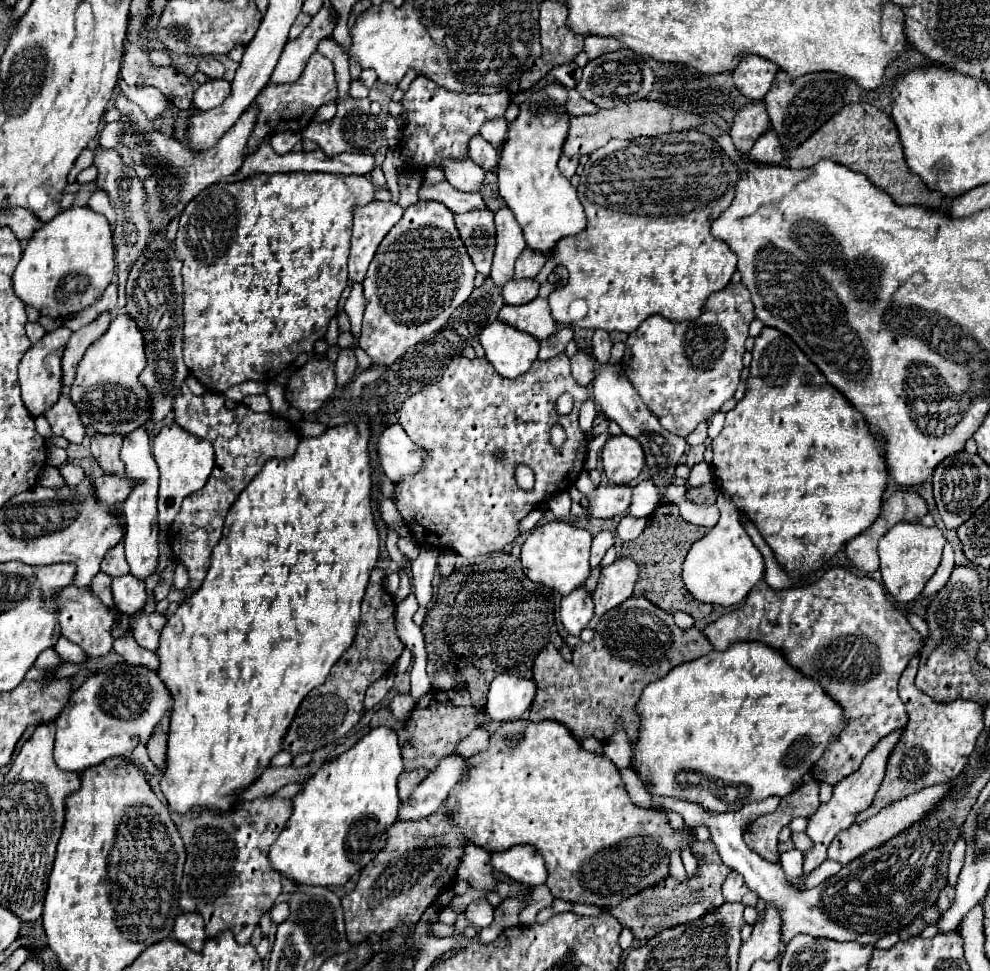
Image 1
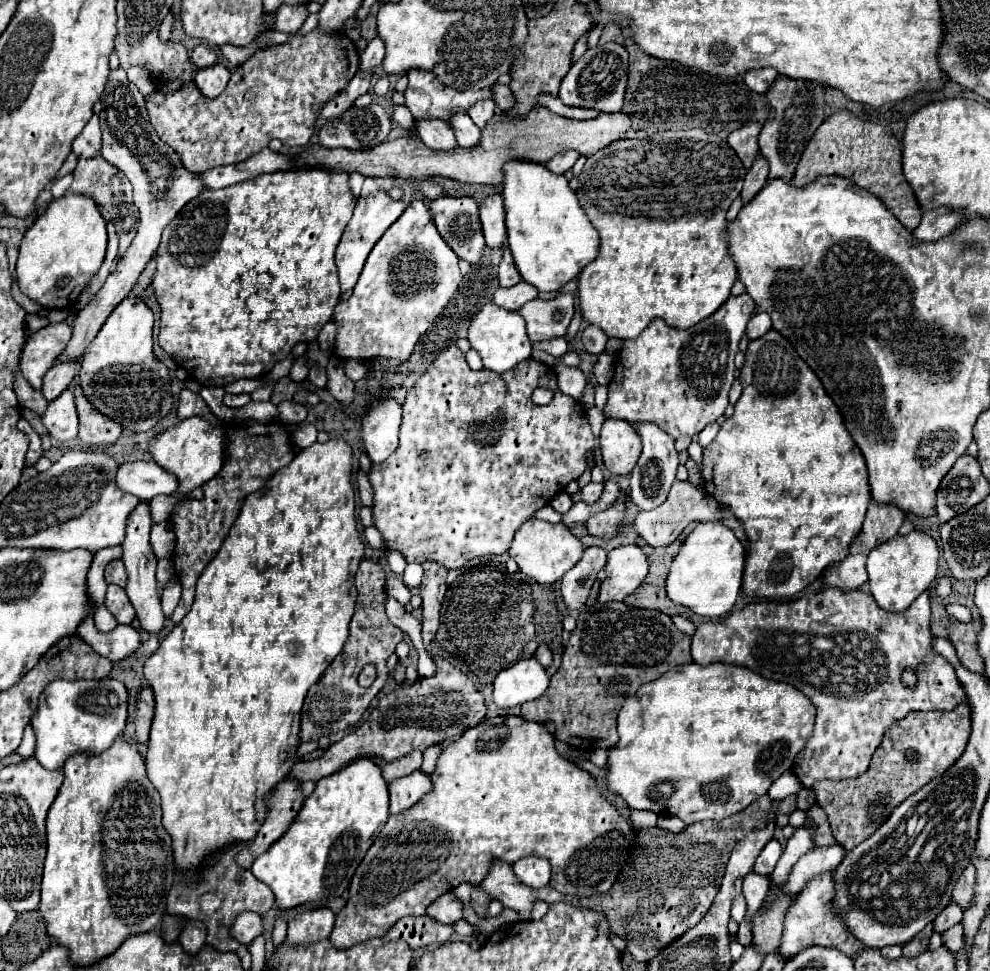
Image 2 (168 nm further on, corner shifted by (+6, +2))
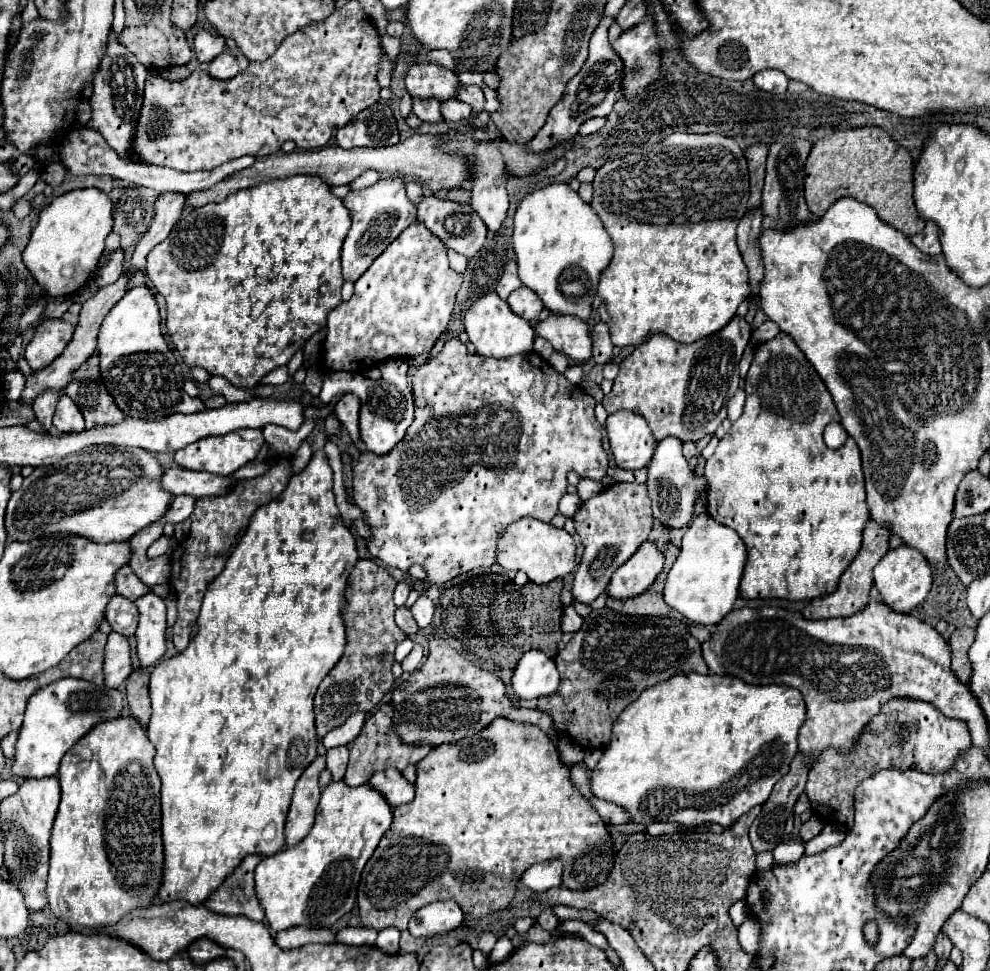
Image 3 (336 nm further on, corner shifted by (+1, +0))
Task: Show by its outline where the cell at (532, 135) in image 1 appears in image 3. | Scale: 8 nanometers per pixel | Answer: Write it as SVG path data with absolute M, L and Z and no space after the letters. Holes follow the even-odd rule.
M556 182L546 184L542 188L532 190L526 194L514 214L514 234L512 244L516 252L518 262L518 276L522 284L530 290L534 290L544 306L554 314L574 314L582 320L588 320L590 316L590 304L596 298L596 286L598 286L598 274L610 264L612 258L612 240L608 232L604 230L600 218L594 214L590 204L582 202L578 192L574 192L568 184Z

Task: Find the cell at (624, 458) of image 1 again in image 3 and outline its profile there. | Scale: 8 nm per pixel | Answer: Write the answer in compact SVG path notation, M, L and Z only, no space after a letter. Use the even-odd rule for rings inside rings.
M630 410L614 412L606 420L606 432L618 468L640 470L648 466L656 440L642 416Z

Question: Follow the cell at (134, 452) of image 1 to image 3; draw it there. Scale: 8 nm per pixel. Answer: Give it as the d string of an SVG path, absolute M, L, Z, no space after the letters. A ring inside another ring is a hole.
M152 592L140 596L134 604L140 612L136 630L138 658L142 666L154 666L166 652L166 606L164 600Z

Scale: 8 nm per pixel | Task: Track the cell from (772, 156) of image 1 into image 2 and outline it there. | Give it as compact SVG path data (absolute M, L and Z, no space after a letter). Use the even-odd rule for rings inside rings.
M757 156L751 170L747 172L747 178L745 178L745 186L741 190L741 202L747 204L753 200L753 196L757 196L757 192L767 184L767 160L763 156Z

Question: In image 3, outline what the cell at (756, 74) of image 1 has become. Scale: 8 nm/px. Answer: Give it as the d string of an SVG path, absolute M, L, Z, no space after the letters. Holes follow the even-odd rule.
M760 70L752 80L758 88L770 94L782 94L786 92L786 86L788 86L788 78L780 70Z

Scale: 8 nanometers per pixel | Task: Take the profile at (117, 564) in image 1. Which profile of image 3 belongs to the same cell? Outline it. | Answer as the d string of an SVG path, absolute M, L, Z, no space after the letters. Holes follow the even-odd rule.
M122 566L122 568L116 572L114 582L116 582L116 594L126 596L128 600L136 600L136 598L140 598L142 594L150 592L150 588L148 588L148 586L144 588L144 582L142 582L128 566Z

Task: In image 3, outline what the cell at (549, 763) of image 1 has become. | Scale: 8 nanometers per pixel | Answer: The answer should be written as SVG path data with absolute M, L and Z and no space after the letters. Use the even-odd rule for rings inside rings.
M496 718L492 724L488 724L478 734L474 734L474 738L464 738L464 740L458 740L458 742L450 742L450 744L442 744L438 748L432 748L428 758L418 762L416 770L418 770L418 778L416 778L416 796L414 796L414 800L406 806L394 808L394 822L392 822L390 830L382 836L378 848L374 850L374 854L370 856L370 860L366 862L366 868L362 872L362 880L360 880L360 886L358 886L358 910L360 910L362 926L374 928L374 930L384 930L384 928L390 928L390 926L394 926L398 930L406 930L408 920L414 916L414 912L420 910L422 906L430 904L430 902L436 902L436 900L454 900L454 902L460 904L464 914L472 916L472 918L486 916L486 914L502 910L510 904L510 900L514 898L516 882L520 880L520 874L528 866L538 864L542 860L552 860L552 858L562 860L562 864L564 864L562 886L568 888L568 890L584 892L584 890L596 888L596 886L600 886L608 880L610 870L614 868L614 860L616 860L614 838L608 832L608 826L600 818L596 808L574 786L574 782L570 778L570 768L566 764L562 764L554 742L542 730L538 730L536 726L518 724L518 722L512 722L512 720L506 720L506 718Z

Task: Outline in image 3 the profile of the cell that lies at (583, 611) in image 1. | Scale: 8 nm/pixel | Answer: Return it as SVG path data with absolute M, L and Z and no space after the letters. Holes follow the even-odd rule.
M620 482L612 488L604 488L602 494L582 502L580 510L574 514L574 524L584 544L584 554L574 576L572 594L576 602L592 604L598 594L608 588L614 570L622 566L642 542L646 542L652 530L652 510L646 484Z

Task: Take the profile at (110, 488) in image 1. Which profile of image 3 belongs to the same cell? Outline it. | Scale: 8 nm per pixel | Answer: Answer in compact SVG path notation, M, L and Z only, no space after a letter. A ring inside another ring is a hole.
M184 468L164 470L160 478L160 488L174 496L202 498L210 494L224 494L230 486L228 478L218 478L206 472L190 472Z

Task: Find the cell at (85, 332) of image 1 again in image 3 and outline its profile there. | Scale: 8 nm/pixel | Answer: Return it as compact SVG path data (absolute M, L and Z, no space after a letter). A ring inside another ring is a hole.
M44 390L34 402L32 402L32 410L38 418L38 422L50 430L52 428L52 414L56 410L58 400L64 396L64 390Z

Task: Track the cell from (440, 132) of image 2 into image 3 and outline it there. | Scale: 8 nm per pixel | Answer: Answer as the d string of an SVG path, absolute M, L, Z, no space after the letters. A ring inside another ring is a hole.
M414 98L412 108L414 108L414 114L426 124L440 124L444 120L440 114L440 102L418 102Z

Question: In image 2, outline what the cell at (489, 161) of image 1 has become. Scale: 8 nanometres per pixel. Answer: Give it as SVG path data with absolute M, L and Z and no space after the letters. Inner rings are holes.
M457 112L457 116L453 116L453 120L449 120L449 126L455 132L457 144L463 148L475 146L481 138L481 130L473 124L473 120L469 118L467 112Z

